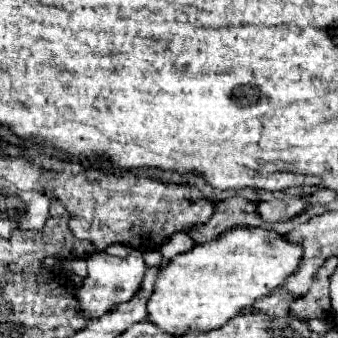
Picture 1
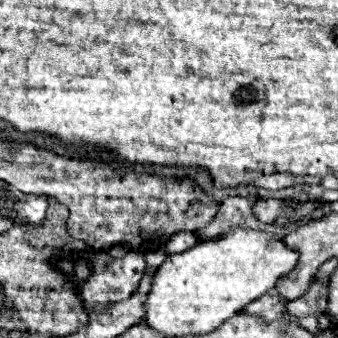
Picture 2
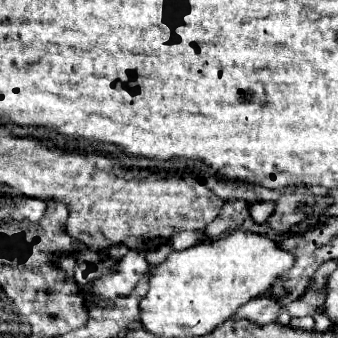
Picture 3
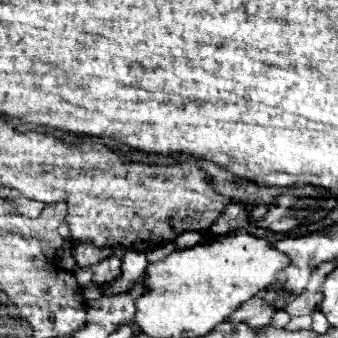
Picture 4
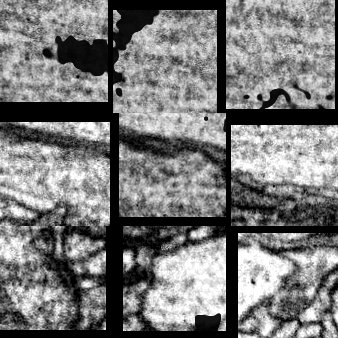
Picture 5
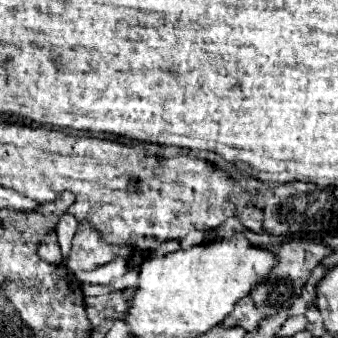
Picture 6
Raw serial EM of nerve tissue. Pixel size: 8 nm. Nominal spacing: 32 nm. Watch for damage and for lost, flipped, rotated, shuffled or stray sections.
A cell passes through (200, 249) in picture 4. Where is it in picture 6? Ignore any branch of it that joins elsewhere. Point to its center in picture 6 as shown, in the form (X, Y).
(182, 296)

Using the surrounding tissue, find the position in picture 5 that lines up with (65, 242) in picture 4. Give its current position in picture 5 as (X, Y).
(57, 234)

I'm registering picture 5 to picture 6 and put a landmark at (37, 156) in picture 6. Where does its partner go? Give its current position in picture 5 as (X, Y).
(34, 165)

